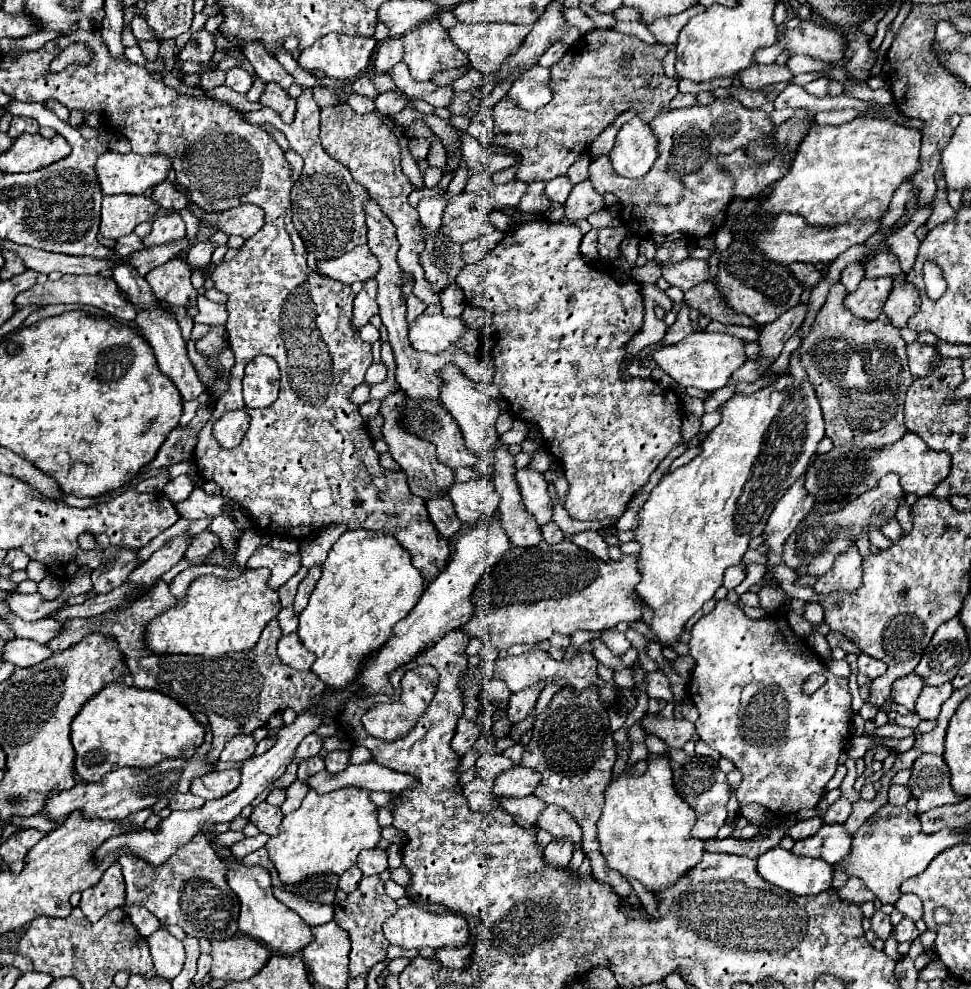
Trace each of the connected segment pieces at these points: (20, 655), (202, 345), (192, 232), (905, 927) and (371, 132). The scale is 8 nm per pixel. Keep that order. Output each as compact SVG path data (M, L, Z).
M16 638L16 640L6 642L2 656L4 656L4 660L16 664L18 668L24 668L24 666L34 666L34 664L50 658L52 650L46 648L44 644L36 644L32 640Z
M210 326L208 334L204 334L204 336L196 342L196 348L198 348L204 356L214 356L214 354L218 354L224 346L228 346L226 328L224 328L224 326Z
M180 210L180 214L182 214L182 220L186 222L186 228L188 228L188 240L192 240L192 236L196 236L196 228L200 228L200 222L198 222L198 218L192 214L192 212L188 212L188 210Z
M904 918L898 926L894 926L896 942L906 942L906 940L912 942L912 940L916 940L916 936L918 936L918 930L910 918Z
M336 104L328 108L320 108L320 140L324 150L344 164L356 182L360 182L370 198L380 206L380 210L390 218L390 222L396 228L396 236L400 242L398 250L398 264L402 270L414 274L414 296L420 298L424 304L440 304L440 298L428 288L428 282L424 280L424 268L420 266L420 254L424 250L424 234L418 224L418 213L411 207L408 197L415 190L414 185L402 172L400 166L400 142L394 130L382 122L382 114L378 110L368 114L356 114L348 104Z

